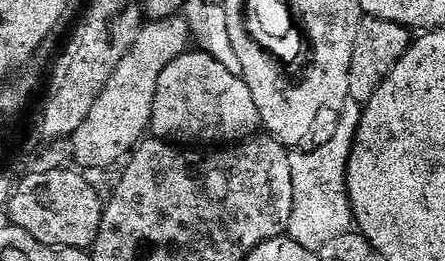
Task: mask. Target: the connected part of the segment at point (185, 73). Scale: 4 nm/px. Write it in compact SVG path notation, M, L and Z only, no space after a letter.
M197 50L173 60L159 74L152 135L174 146L236 146L258 135L263 117L257 99L240 75L228 71L226 65Z

